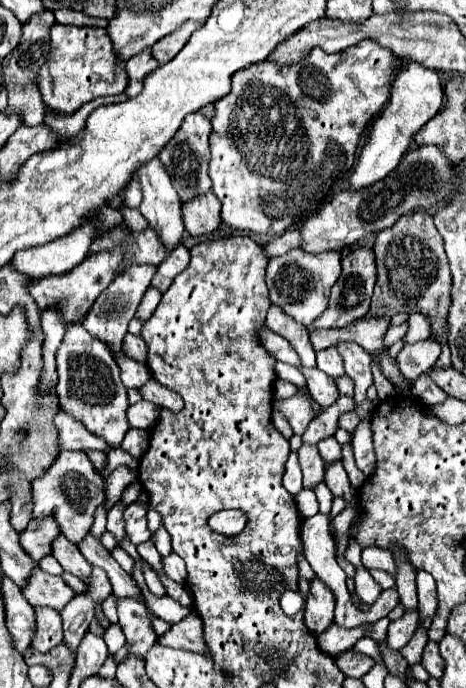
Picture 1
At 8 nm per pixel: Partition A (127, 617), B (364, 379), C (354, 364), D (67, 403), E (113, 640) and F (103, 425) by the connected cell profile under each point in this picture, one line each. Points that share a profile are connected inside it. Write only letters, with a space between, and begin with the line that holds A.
A
B C
D F
E

